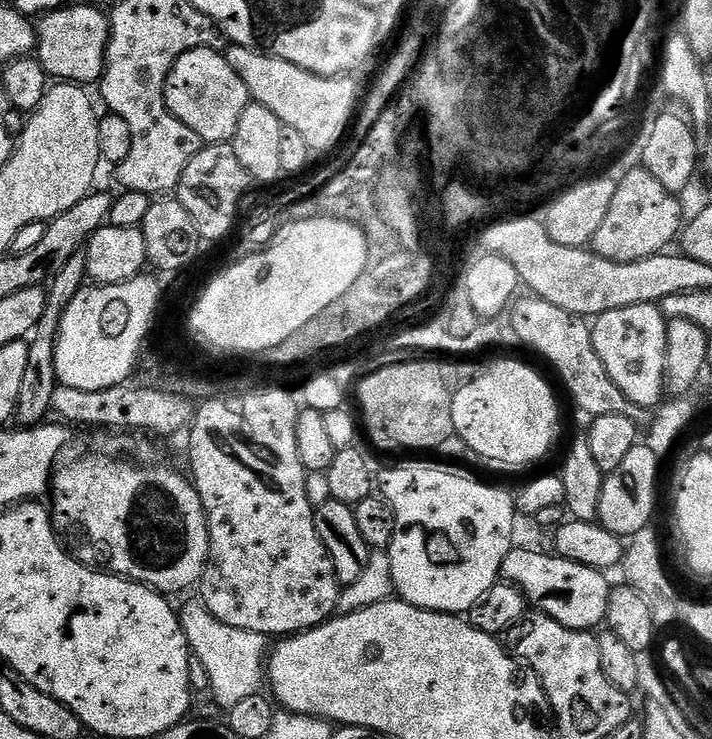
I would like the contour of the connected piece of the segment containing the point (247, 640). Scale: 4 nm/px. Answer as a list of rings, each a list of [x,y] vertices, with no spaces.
[[[193,598],[184,609],[181,607],[178,615],[188,647],[199,667],[201,664],[206,672],[212,696],[222,710],[232,708],[235,703],[261,691],[260,684],[263,685],[266,676],[270,648],[267,637],[226,626],[218,618],[214,618],[214,614],[210,614],[208,607],[199,598]]]

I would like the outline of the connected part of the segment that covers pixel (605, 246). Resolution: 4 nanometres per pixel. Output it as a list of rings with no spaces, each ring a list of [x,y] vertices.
[[[635,168],[618,186],[618,194],[614,194],[614,202],[610,202],[610,211],[602,226],[598,226],[598,234],[594,234],[590,245],[591,251],[602,258],[622,262],[638,262],[642,258],[661,255],[681,235],[685,223],[684,208],[680,205],[681,197],[666,190],[654,174],[645,168]]]

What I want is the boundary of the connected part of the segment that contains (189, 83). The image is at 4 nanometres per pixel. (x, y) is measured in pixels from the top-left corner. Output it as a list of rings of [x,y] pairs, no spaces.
[[[195,48],[174,62],[166,78],[164,101],[174,118],[190,126],[190,130],[194,130],[204,144],[227,144],[238,130],[238,121],[242,119],[242,110],[246,110],[250,97],[246,82],[234,74],[223,51]]]

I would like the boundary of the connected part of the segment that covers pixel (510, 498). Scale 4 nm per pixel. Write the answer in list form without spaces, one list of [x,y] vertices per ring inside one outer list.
[[[408,464],[405,468],[392,468],[389,472],[379,473],[378,480],[384,483],[383,499],[388,501],[388,505],[394,510],[394,522],[396,523],[396,533],[392,539],[392,544],[387,548],[390,566],[394,574],[395,595],[408,604],[413,604],[419,608],[425,608],[431,612],[450,612],[453,614],[468,614],[472,609],[484,599],[484,595],[501,579],[504,570],[504,559],[506,554],[510,554],[514,547],[512,535],[516,532],[516,502],[513,493],[503,492],[500,488],[495,488],[492,484],[483,484],[480,480],[471,480],[468,476],[459,476],[456,472],[447,472],[444,468],[439,468],[436,464]]]

